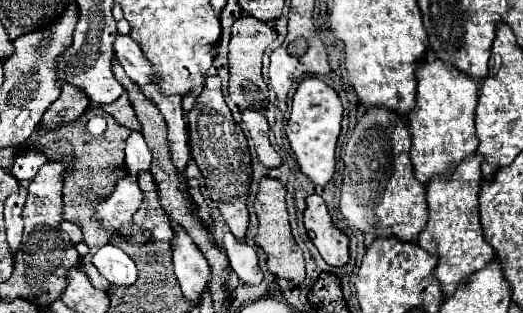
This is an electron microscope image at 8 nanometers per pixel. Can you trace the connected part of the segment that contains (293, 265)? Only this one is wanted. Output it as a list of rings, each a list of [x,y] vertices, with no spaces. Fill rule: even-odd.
[[[264,176],[260,180],[256,200],[254,200],[254,210],[256,210],[256,216],[258,216],[260,228],[258,228],[258,234],[256,234],[254,242],[256,242],[256,246],[260,246],[266,252],[266,264],[268,264],[268,270],[272,274],[300,284],[304,280],[304,256],[302,256],[302,250],[298,248],[298,244],[292,238],[284,196],[286,196],[286,188],[282,186],[280,180],[274,180],[270,176]]]

